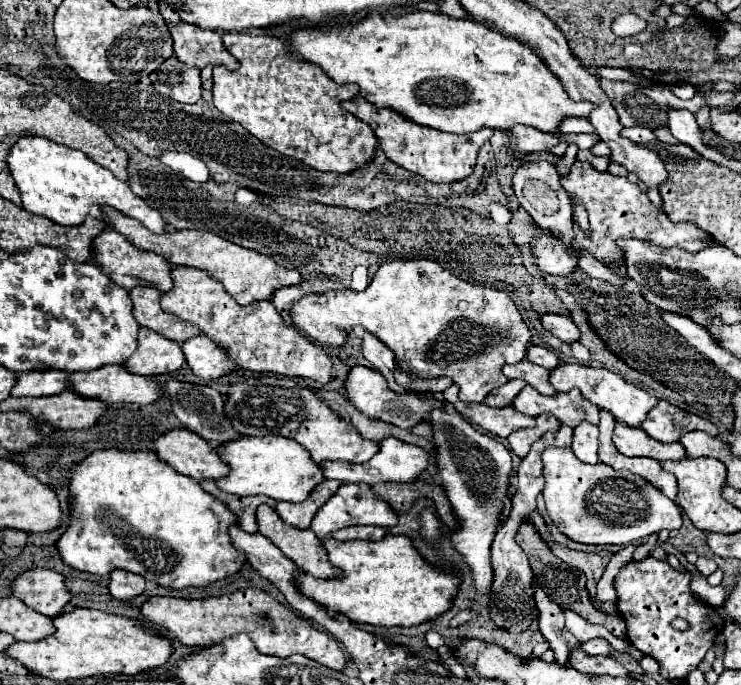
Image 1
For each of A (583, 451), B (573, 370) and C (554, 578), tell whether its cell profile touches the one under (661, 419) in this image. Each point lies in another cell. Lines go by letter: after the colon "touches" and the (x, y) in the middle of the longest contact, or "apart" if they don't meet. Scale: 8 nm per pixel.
A: apart
B: touches (649, 411)
C: apart

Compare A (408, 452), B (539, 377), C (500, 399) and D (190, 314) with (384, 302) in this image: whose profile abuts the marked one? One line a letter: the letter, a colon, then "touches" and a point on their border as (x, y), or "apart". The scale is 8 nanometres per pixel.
A: apart
B: touches (510, 364)
C: touches (494, 389)
D: touches (313, 340)

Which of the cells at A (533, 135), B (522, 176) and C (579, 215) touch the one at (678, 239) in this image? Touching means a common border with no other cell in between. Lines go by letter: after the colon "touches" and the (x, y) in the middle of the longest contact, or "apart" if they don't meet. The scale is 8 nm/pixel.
A: apart
B: touches (564, 188)
C: touches (587, 215)

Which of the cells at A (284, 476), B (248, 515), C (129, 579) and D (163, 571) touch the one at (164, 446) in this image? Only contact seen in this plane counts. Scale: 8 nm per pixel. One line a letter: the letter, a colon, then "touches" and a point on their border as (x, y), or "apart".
A: touches (223, 461)
B: touches (208, 479)
C: apart
D: touches (173, 467)

